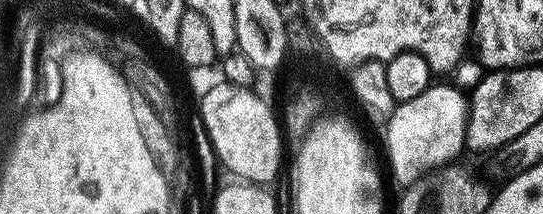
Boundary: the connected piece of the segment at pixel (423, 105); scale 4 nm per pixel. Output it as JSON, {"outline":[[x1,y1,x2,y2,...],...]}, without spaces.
{"outline":[[433,83,422,95,409,101,399,102,391,110,388,121,388,165,392,173,407,187,420,180,421,177,457,160,460,152,465,152,464,127,468,122,468,101,452,85]]}

